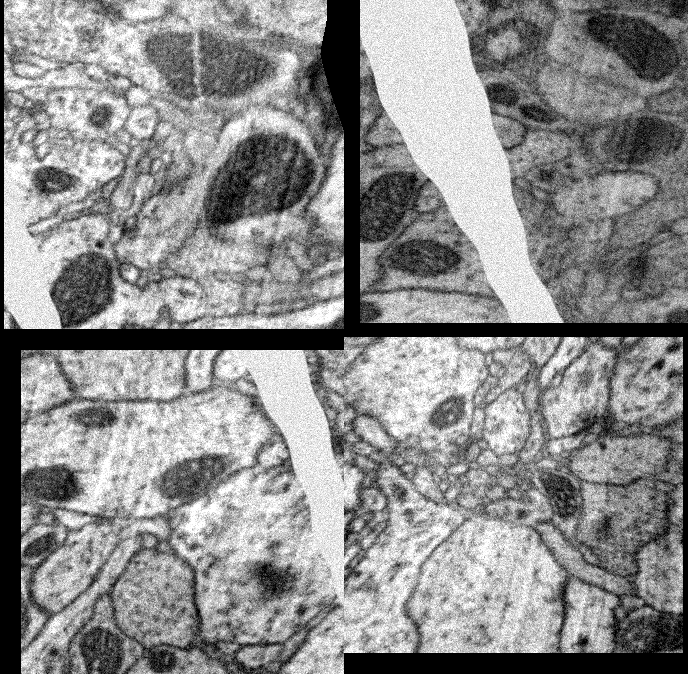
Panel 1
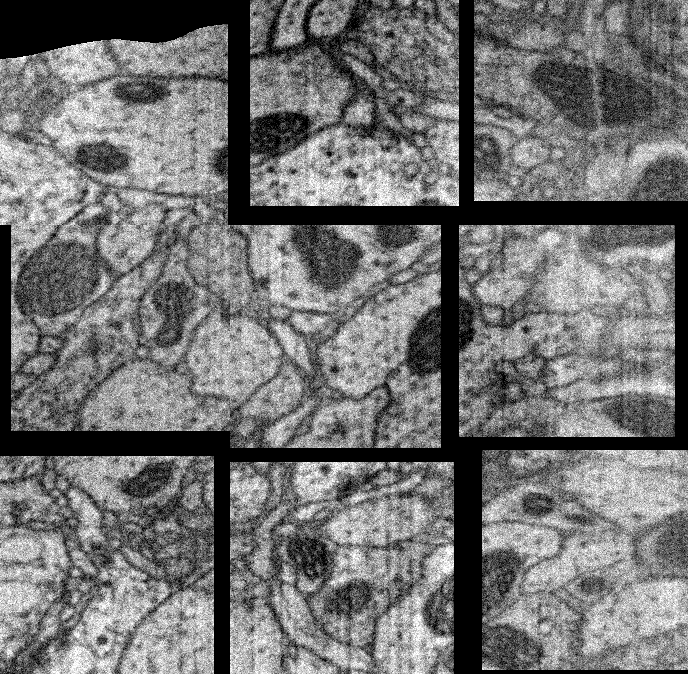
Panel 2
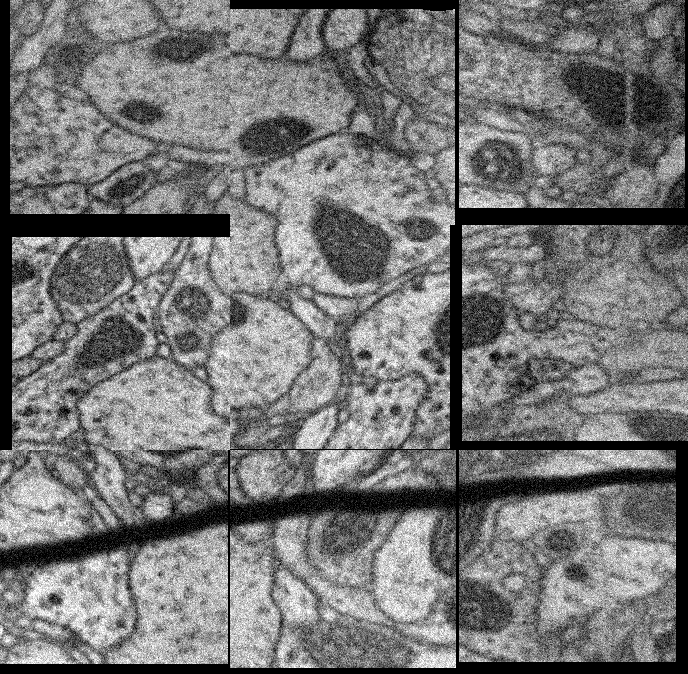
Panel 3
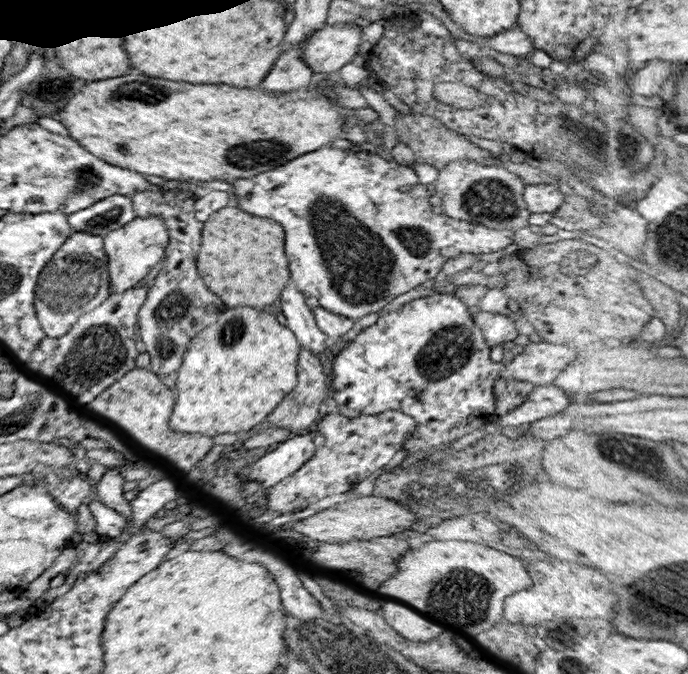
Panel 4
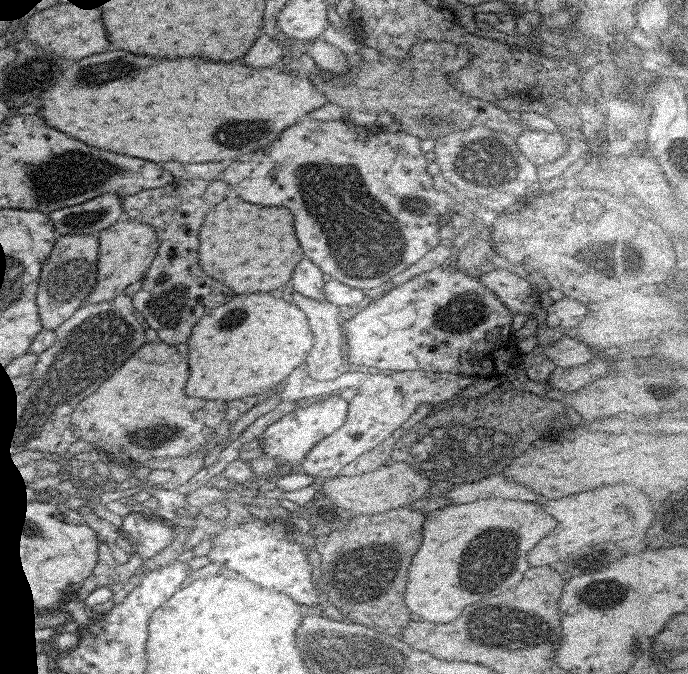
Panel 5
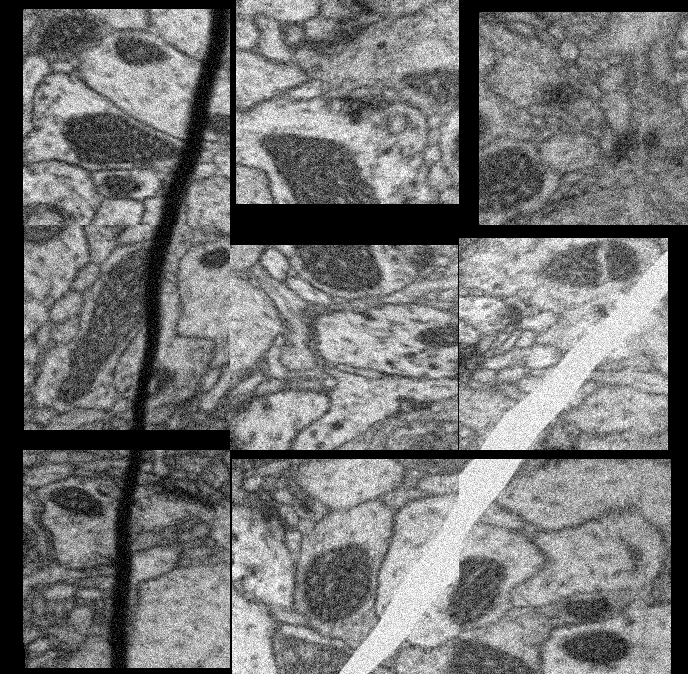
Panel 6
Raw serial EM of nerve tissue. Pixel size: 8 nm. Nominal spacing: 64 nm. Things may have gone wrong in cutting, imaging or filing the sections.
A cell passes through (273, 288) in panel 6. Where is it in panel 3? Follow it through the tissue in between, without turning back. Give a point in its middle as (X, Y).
(318, 386)

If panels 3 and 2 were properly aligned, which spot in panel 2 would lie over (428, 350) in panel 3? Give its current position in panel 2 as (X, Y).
(396, 366)

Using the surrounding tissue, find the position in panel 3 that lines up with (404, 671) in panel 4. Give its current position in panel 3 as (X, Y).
(396, 651)

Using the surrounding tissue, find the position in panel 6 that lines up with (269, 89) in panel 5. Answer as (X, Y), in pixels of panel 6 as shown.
(252, 67)

